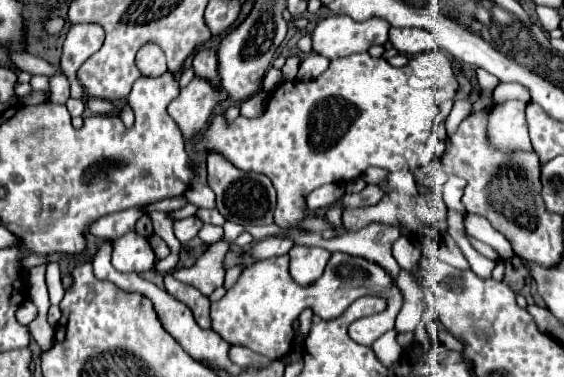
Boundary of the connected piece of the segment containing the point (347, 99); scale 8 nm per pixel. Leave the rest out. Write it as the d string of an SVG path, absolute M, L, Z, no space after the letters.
M438 49L414 55L404 67L392 67L386 59L374 59L368 53L348 55L344 59L330 61L330 67L312 81L284 81L284 85L280 85L268 99L268 109L256 119L238 117L232 125L226 125L224 115L216 115L210 123L206 139L198 143L198 149L216 149L238 169L266 175L274 183L278 201L282 201L282 221L276 221L276 225L298 227L296 223L308 215L304 197L312 189L324 183L352 181L368 167L382 167L386 171L408 167L416 159L410 155L420 151L404 149L404 145L426 143L434 131L440 105L454 99L456 91L458 81L452 73L450 59Z

